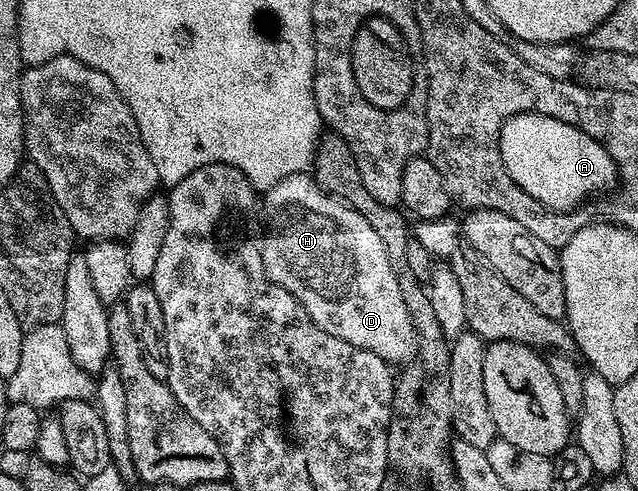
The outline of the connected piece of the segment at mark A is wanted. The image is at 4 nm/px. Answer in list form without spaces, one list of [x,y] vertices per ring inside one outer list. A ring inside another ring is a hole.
[[[518,113],[502,125],[498,137],[500,162],[507,176],[543,208],[569,212],[592,193],[617,184],[617,169],[607,149],[575,125],[539,113]]]

